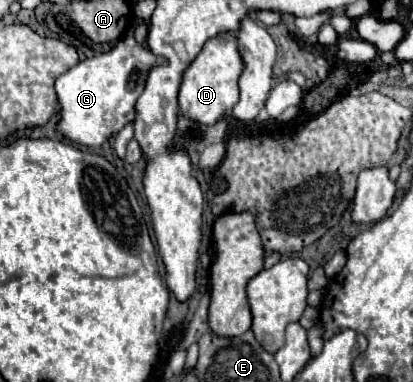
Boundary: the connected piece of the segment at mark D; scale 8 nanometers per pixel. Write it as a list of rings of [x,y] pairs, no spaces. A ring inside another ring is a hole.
[[[220,33],[206,41],[198,57],[184,71],[182,85],[178,91],[178,107],[186,119],[214,125],[220,121],[226,111],[238,103],[238,77],[242,75],[244,63],[238,53],[238,43],[232,33]]]

